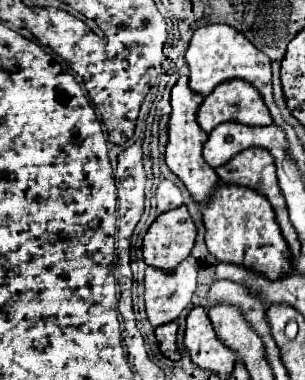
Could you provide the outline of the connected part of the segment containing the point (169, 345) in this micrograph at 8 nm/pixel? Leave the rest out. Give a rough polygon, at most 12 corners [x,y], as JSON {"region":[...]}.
{"region":[[176,322],[156,328],[158,346],[170,360],[180,360]]}

